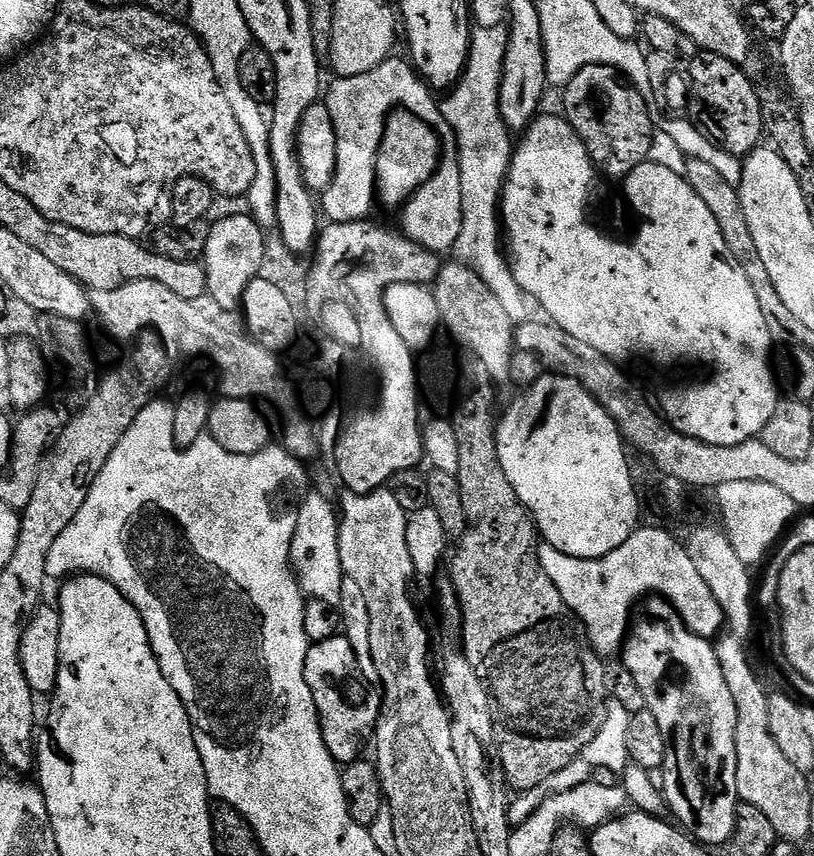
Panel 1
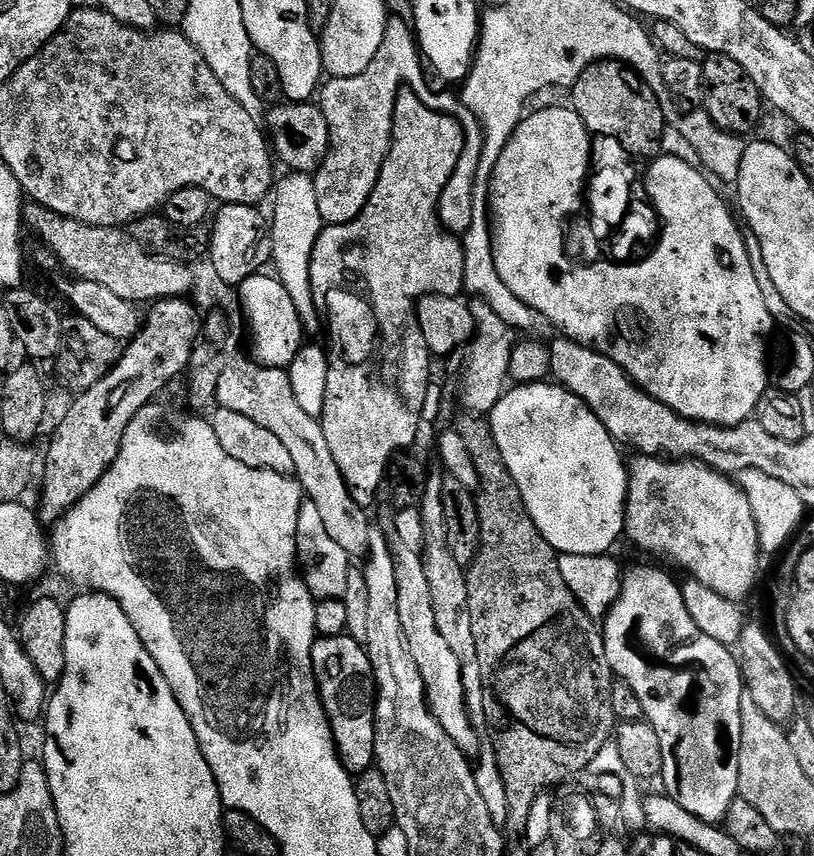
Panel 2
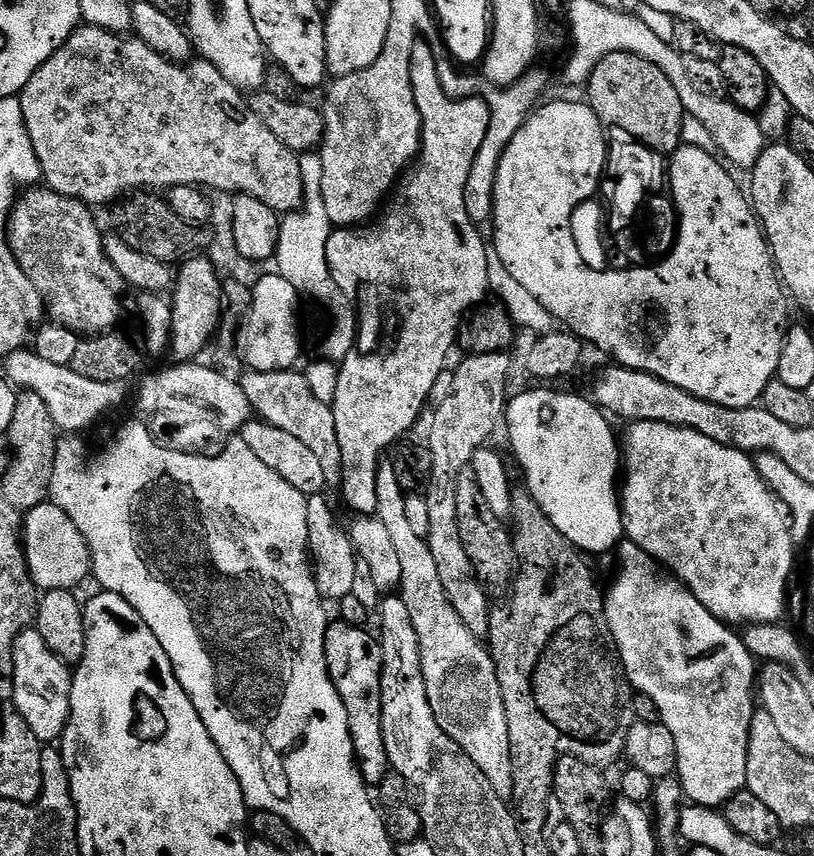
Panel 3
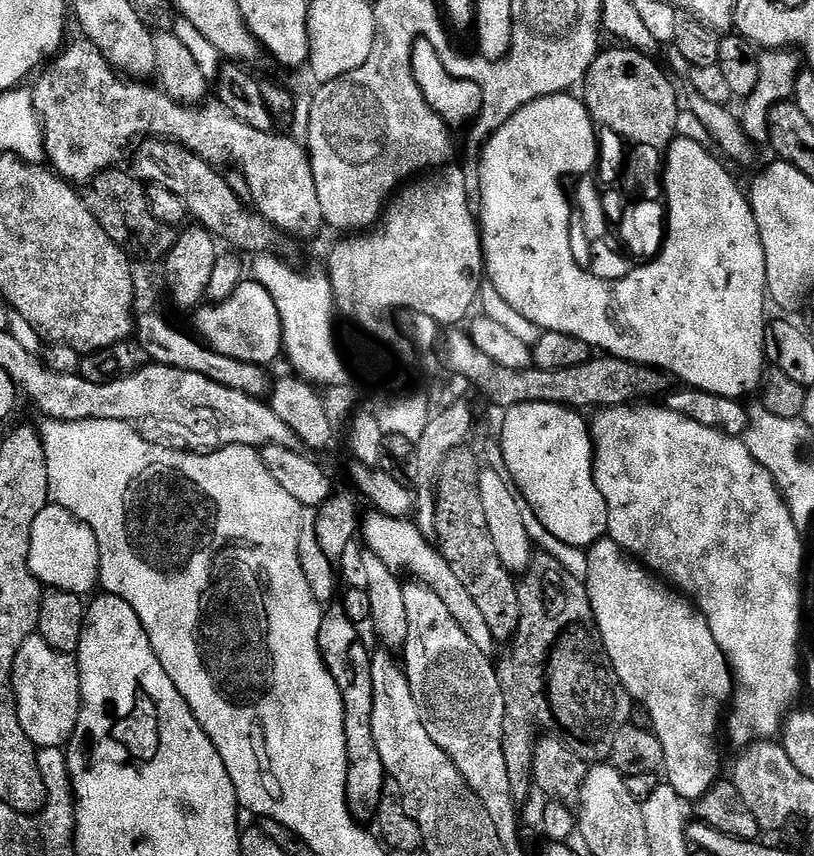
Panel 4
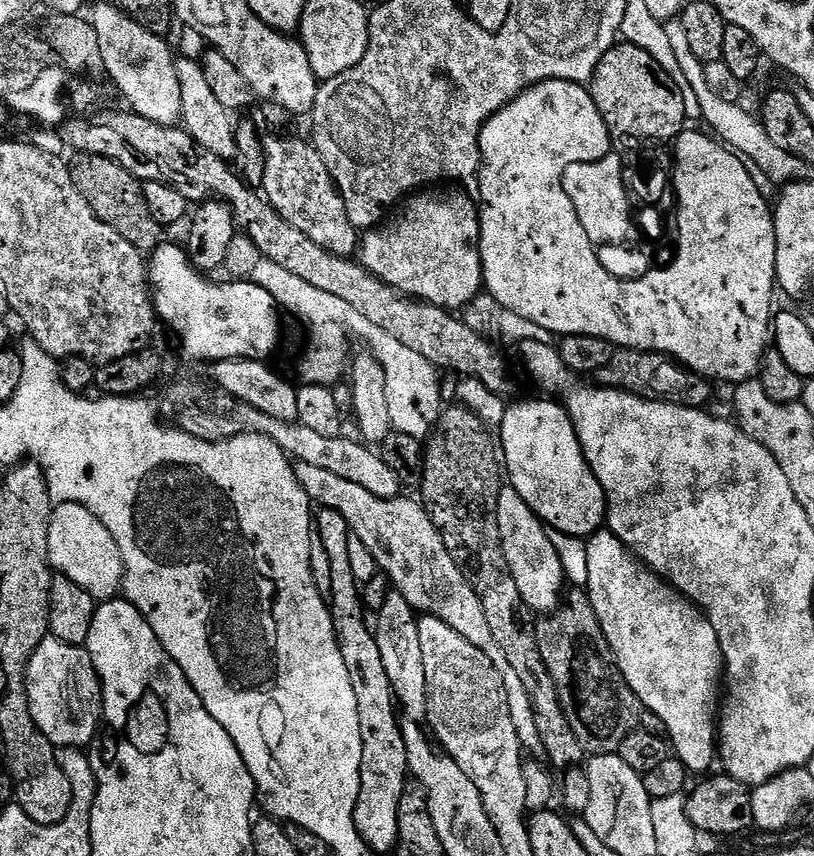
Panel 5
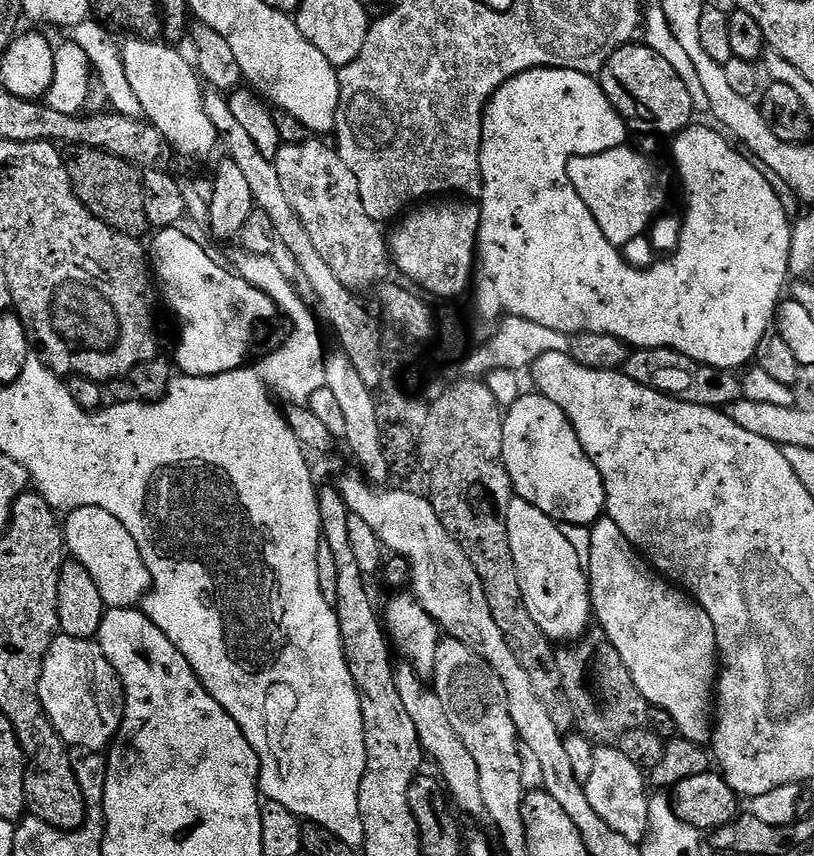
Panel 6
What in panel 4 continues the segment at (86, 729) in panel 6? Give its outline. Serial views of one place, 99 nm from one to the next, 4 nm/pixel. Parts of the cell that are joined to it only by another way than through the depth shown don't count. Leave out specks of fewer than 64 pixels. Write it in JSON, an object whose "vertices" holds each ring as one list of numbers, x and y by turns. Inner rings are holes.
{"vertices":[[35,632,28,636,16,655,12,684,19,725,33,745,39,749,59,748,72,739,80,713,80,683,75,655,56,651]]}

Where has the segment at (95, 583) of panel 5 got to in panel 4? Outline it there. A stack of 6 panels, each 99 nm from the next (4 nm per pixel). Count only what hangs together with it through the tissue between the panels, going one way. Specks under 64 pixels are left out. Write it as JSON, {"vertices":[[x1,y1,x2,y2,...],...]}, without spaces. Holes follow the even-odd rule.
{"vertices":[[49,502,38,514,38,518,34,518,28,565,41,585,72,592,81,598,87,597,87,592,97,591,100,582,98,538,90,526,81,522,73,512]]}

